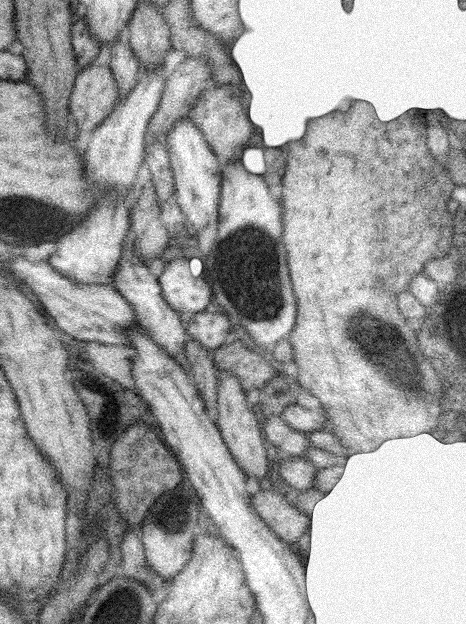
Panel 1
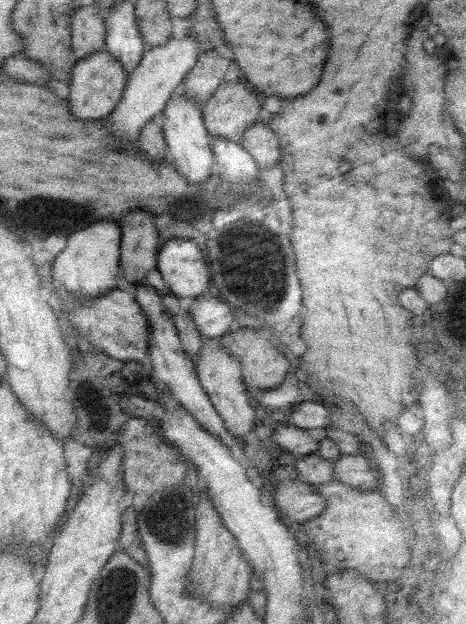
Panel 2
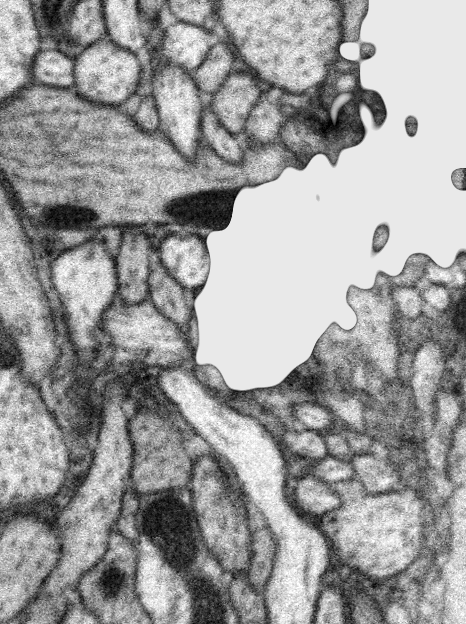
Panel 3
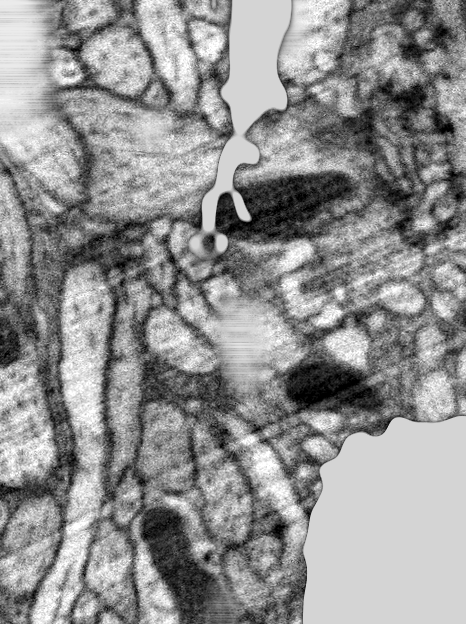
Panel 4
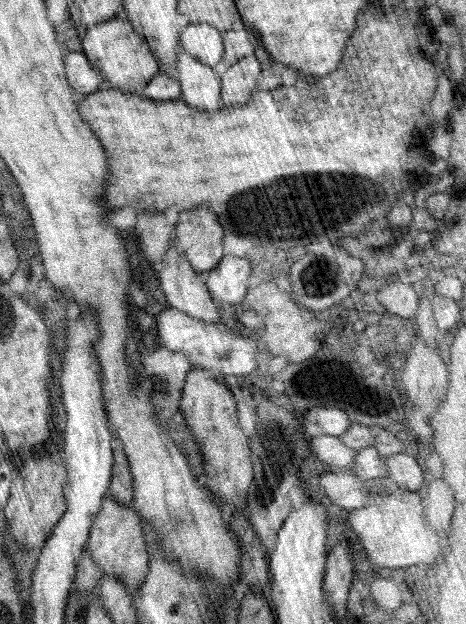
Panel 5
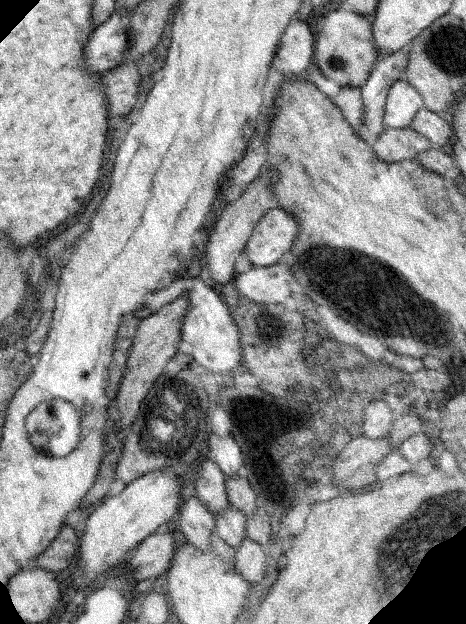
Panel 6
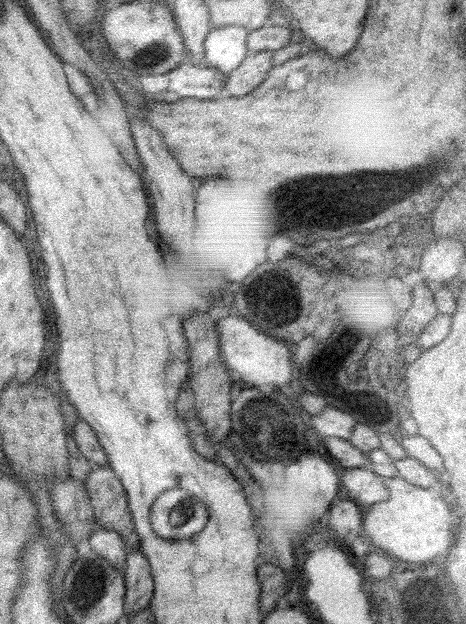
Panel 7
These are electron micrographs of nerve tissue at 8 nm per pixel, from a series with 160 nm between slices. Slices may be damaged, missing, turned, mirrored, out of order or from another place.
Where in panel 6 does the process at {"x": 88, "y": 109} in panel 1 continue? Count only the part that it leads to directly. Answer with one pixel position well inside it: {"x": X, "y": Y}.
{"x": 343, "y": 49}

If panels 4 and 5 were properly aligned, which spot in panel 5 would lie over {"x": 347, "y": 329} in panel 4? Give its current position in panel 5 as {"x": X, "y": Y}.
{"x": 347, "y": 330}

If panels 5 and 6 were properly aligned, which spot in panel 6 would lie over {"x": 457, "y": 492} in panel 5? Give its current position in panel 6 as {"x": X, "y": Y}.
{"x": 272, "y": 608}

